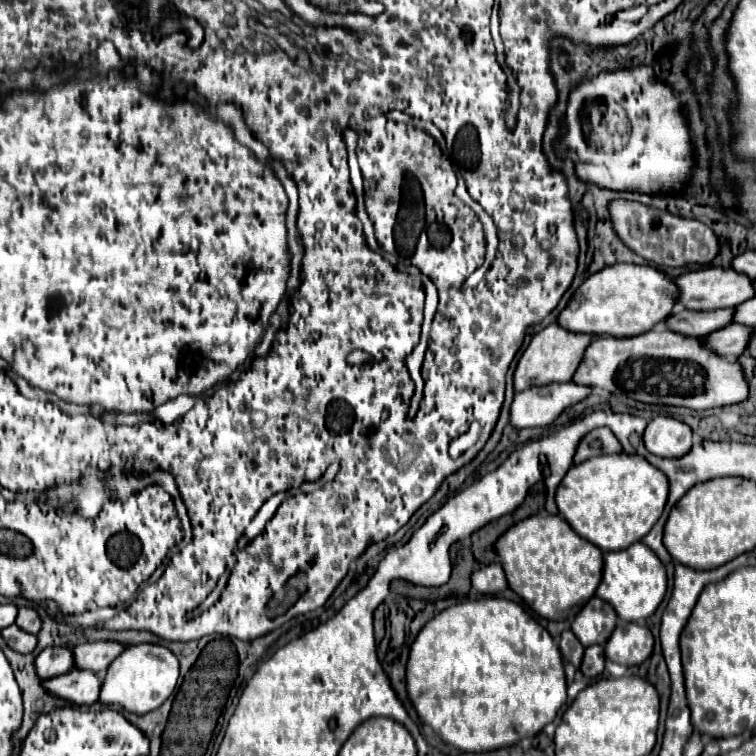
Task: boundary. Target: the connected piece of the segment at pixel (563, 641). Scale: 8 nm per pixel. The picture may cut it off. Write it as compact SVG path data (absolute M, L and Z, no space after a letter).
M570 630L562 632L562 638L560 638L560 650L562 650L564 660L572 662L576 668L580 666L582 656L584 656L584 646L580 646L580 640L578 640Z

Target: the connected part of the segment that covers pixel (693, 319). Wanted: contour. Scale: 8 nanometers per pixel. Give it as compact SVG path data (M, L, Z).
M676 303L672 318L668 318L670 330L680 330L680 334L688 334L694 338L710 336L712 332L732 324L734 308L722 308L722 310L688 310L682 304Z

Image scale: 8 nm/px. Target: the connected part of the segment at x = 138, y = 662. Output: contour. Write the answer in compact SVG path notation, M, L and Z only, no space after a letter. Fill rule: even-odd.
M136 644L128 646L110 666L102 682L100 700L104 704L114 704L126 708L134 714L146 714L156 710L176 688L180 674L180 662L166 646L160 644Z

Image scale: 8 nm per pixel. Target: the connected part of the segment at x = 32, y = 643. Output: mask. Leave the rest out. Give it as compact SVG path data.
M20 630L20 652L32 652L36 648L36 642L38 642L36 636Z

